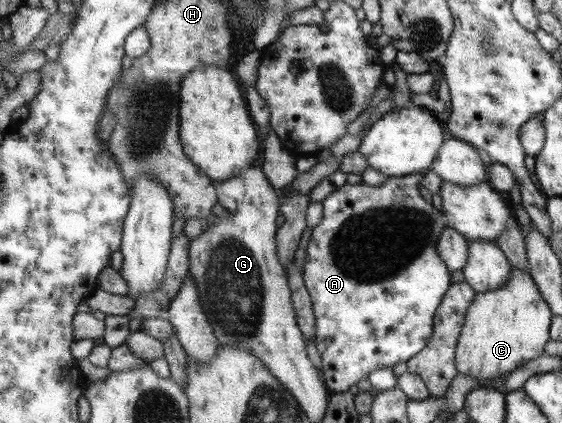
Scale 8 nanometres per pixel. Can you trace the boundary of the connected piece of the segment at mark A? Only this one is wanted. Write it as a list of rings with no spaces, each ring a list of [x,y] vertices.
[[[412,174],[405,177],[387,178],[384,184],[378,187],[366,186],[361,183],[356,185],[345,183],[321,201],[322,219],[316,227],[311,228],[304,267],[301,273],[303,284],[312,302],[311,306],[316,323],[314,344],[322,365],[319,375],[322,377],[324,387],[327,388],[330,394],[340,394],[347,391],[350,385],[356,385],[358,381],[367,379],[368,373],[372,369],[391,368],[396,363],[407,362],[408,359],[424,349],[428,341],[431,341],[436,310],[439,309],[440,302],[443,301],[444,294],[447,293],[451,282],[446,265],[439,259],[439,255],[435,251],[435,247],[439,243],[440,232],[446,228],[444,213],[436,209],[432,203],[424,201],[418,186],[418,175]]]

